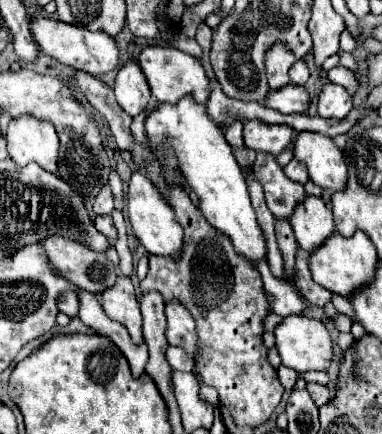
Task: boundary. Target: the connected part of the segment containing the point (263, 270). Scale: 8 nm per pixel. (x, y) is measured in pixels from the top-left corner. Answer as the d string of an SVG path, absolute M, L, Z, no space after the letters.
M260 262L260 266L256 266L256 268L262 274L264 290L266 290L266 296L268 296L268 302L270 302L274 314L280 314L282 318L286 318L286 316L294 316L294 314L300 316L306 312L308 302L300 296L300 292L296 290L294 284L274 278L266 262Z

